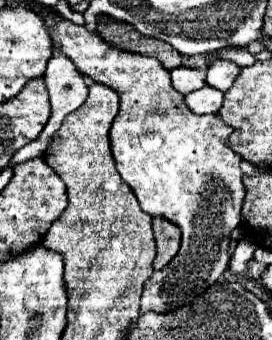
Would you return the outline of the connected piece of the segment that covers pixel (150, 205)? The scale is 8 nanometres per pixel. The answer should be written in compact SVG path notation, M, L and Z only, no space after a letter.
M44 16L46 26L54 38L54 44L60 46L60 52L68 56L76 68L92 78L94 82L106 84L120 94L120 112L110 128L110 142L116 160L116 168L122 180L134 190L142 210L150 216L164 216L174 222L182 230L182 246L172 262L162 268L154 270L152 276L144 284L140 314L158 312L168 314L176 308L190 304L198 294L202 294L208 286L212 286L228 268L230 254L228 246L232 242L232 230L240 226L240 210L246 196L242 184L242 170L240 170L240 154L226 146L226 138L232 132L228 124L222 122L218 114L214 116L198 116L190 112L184 102L184 96L174 90L170 82L170 72L160 66L156 58L128 54L122 50L112 50L112 46L104 46L104 40L98 34L90 34L86 26L78 26L62 16L56 20Z

